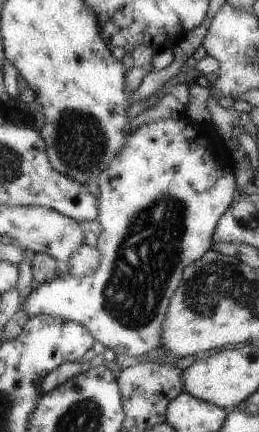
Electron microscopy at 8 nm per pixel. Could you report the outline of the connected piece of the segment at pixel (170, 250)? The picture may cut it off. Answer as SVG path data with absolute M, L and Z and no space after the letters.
M182 114L178 119L161 118L148 124L143 124L137 129L130 132L125 144L121 151L117 153L117 157L109 163L107 169L104 169L98 179L100 193L98 196L99 201L99 217L97 220L101 224L101 233L99 233L96 248L101 253L101 261L99 267L91 273L91 275L72 276L65 272L59 275L57 279L42 283L41 285L33 288L33 291L26 297L21 299L19 310L24 311L25 315L29 318L39 314L49 314L59 316L69 321L77 321L81 325L85 325L91 335L94 337L95 342L103 343L105 347L113 349L116 355L133 355L133 357L141 357L151 353L153 349L161 346L161 329L163 329L163 321L167 315L171 297L175 293L175 289L179 287L180 281L183 281L183 271L187 265L191 265L197 261L199 257L203 257L203 253L207 253L212 249L211 239L215 233L215 225L219 218L230 208L233 203L235 193L238 193L235 183L234 165L229 150L226 148L225 141L217 135L211 137L203 137L201 129L197 129L197 122L189 118L187 115Z

